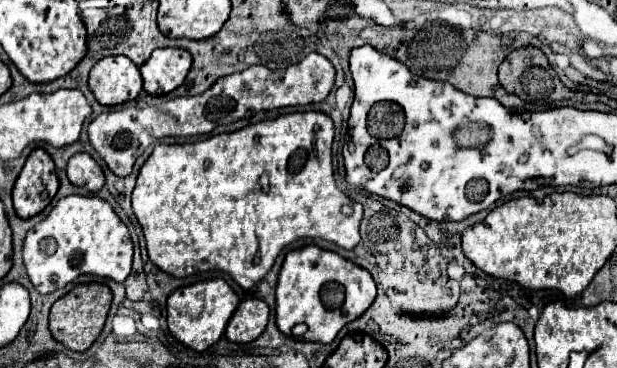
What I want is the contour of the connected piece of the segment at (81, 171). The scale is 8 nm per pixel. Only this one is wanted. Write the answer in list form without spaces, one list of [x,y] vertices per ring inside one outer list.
[[[75,154],[67,164],[67,176],[73,186],[85,188],[89,192],[99,192],[105,184],[105,176],[101,166],[87,154]]]

